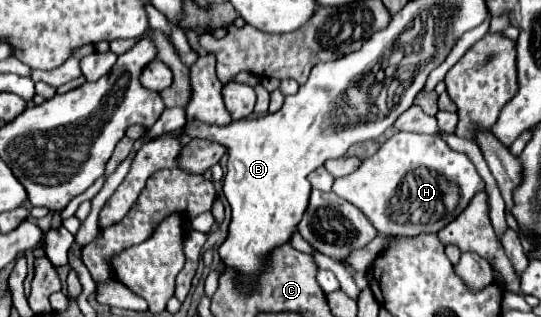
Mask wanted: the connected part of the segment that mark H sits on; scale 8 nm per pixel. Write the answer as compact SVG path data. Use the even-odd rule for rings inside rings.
M397 132L373 156L363 160L359 170L337 178L333 184L337 196L355 204L377 232L387 236L439 232L453 222L483 188L485 182L465 154L451 150L441 136L415 132Z

